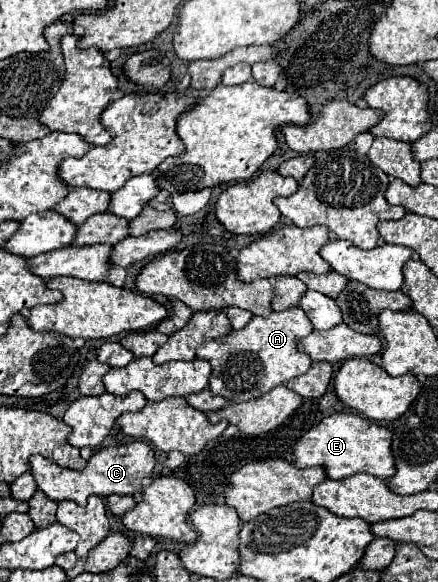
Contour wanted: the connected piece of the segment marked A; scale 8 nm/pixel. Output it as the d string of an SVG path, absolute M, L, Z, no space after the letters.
M294 306L282 312L272 312L266 318L254 316L242 330L232 330L222 338L202 342L196 356L212 364L210 390L214 394L228 398L230 402L254 400L310 368L312 360L306 352L298 350L298 342L312 330L314 326L306 312L302 312L300 306Z

